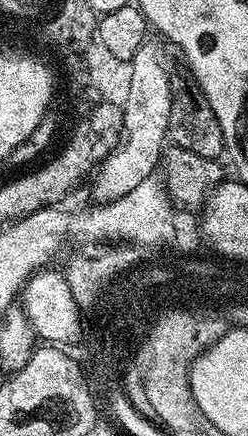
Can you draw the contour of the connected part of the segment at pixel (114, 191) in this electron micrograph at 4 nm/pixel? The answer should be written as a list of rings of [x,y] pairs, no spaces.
[[[148,41],[137,49],[137,53],[130,60],[132,77],[128,81],[128,97],[122,103],[123,133],[121,149],[116,149],[103,160],[98,168],[99,180],[91,187],[91,195],[96,204],[102,205],[117,201],[131,193],[142,182],[156,174],[155,166],[160,166],[161,152],[164,150],[163,139],[168,138],[167,126],[171,112],[171,76],[163,66],[161,47],[154,41]]]

